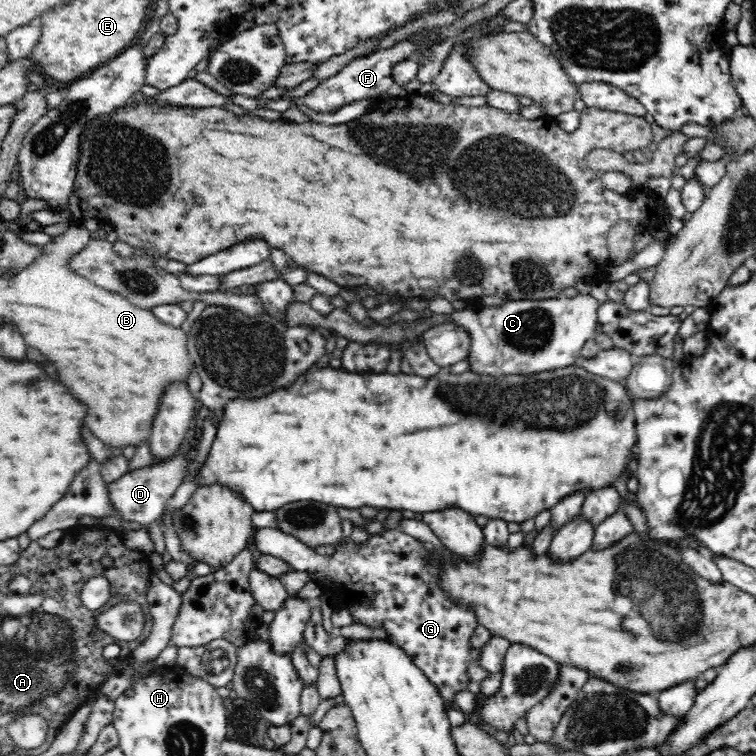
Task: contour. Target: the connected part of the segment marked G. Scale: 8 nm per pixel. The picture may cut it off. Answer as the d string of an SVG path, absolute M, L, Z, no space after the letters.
M262 528L256 529L256 534L252 539L251 545L257 554L263 553L284 560L293 571L312 573L316 579L314 582L316 582L321 588L323 586L332 586L332 590L334 590L334 588L336 588L336 590L340 590L340 598L342 598L342 594L344 594L344 592L346 592L346 596L348 596L348 590L350 590L350 592L362 592L362 610L350 610L350 613L353 616L351 624L361 624L372 628L383 628L386 635L381 639L388 641L388 643L402 649L406 655L411 656L413 664L428 678L428 681L436 687L436 690L438 690L440 696L442 696L444 702L446 702L446 705L448 707L457 708L455 703L456 695L461 691L468 690L468 684L472 681L470 679L470 675L468 675L468 668L476 662L476 651L471 648L471 638L472 634L474 634L474 631L476 630L476 627L479 625L479 622L472 607L468 607L468 605L458 605L458 603L454 601L454 597L450 597L450 595L442 589L442 584L440 584L439 581L440 578L442 578L444 567L440 565L439 558L435 556L433 550L429 550L429 546L427 544L424 544L420 540L409 536L405 531L396 528L394 530L382 531L376 535L370 535L370 538L368 538L368 540L361 545L355 544L351 538L348 541L342 540L340 543L336 544L336 549L333 554L324 555L318 554L318 552L315 552L313 548L308 547L308 545L304 544L304 542L300 542L300 540L296 539L296 537L281 532L278 528Z

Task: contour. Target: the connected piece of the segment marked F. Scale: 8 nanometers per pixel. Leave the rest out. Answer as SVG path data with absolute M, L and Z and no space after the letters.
M410 39L398 42L392 48L380 50L370 55L362 55L353 59L348 66L342 68L336 76L328 78L320 82L312 93L306 94L300 101L309 109L317 114L328 114L328 112L336 112L345 104L356 102L358 100L375 100L382 99L384 94L400 94L402 98L408 97L407 90L400 90L391 78L392 67L398 62L404 61L406 58L414 58L419 55L419 50L412 44Z

